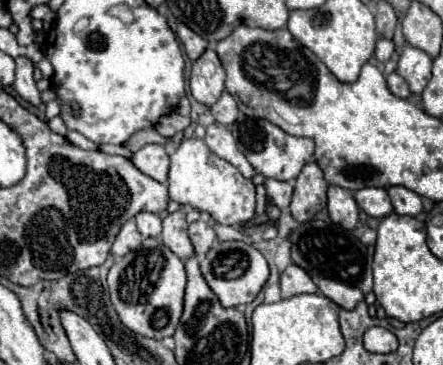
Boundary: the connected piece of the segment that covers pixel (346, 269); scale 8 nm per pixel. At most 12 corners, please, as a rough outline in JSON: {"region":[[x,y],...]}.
{"region":[[333,222],[295,228],[291,262],[337,306],[373,288],[367,246]]}

